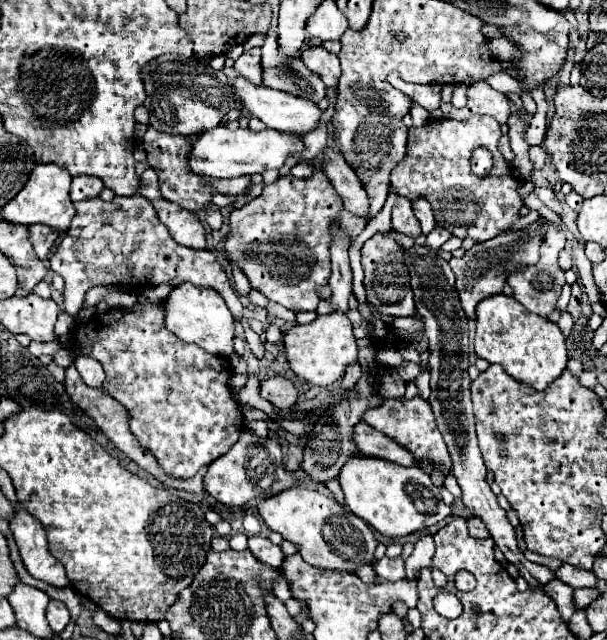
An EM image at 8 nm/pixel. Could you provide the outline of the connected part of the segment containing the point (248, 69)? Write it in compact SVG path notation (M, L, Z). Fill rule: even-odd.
M250 49L244 51L236 63L234 69L238 71L238 75L246 77L248 81L252 81L254 85L262 85L262 65L260 65L260 49Z

